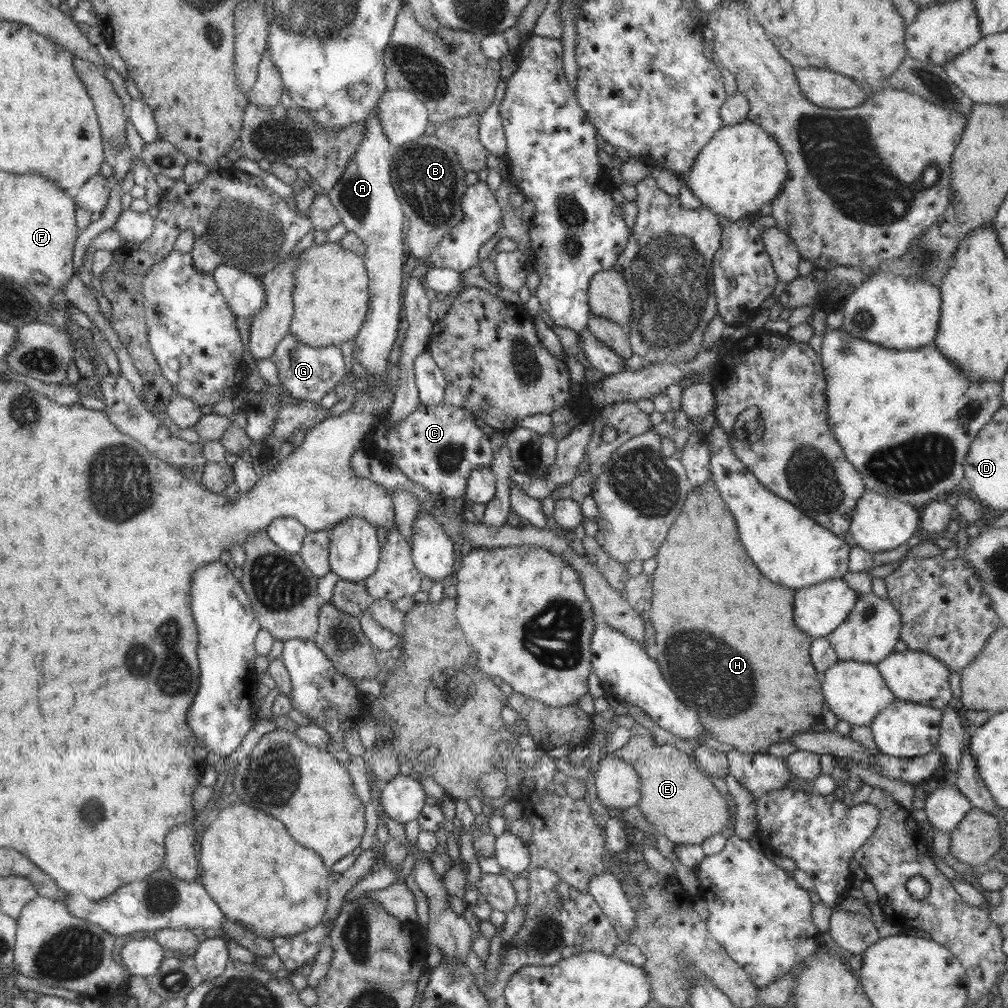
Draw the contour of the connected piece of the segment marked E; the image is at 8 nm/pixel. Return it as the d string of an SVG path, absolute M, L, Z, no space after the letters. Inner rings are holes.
M634 725L631 728L631 737L628 742L620 749L615 750L614 753L618 758L632 766L634 771L640 775L642 796L637 807L640 809L642 816L647 818L647 821L654 826L657 834L663 834L675 844L701 845L705 838L723 833L726 821L730 817L726 799L714 787L712 778L702 770L700 772L686 752L682 752L676 746L670 744L657 744L649 729L642 725Z

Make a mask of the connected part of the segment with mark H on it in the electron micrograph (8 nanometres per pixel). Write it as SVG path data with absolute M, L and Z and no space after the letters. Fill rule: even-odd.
M708 479L702 486L692 488L692 494L689 494L687 498L688 502L685 503L681 513L674 519L672 526L668 529L666 540L660 545L658 552L655 554L657 568L651 574L653 576L653 595L648 620L652 622L656 634L656 663L660 668L662 677L667 681L670 689L676 693L678 700L688 709L696 712L698 720L700 720L708 734L720 742L724 742L724 744L730 744L736 751L747 753L766 752L771 744L788 741L792 735L802 733L821 719L822 706L825 703L822 682L821 677L814 670L810 654L808 654L808 648L811 648L814 639L808 634L804 634L792 622L795 591L791 588L776 586L770 580L766 580L756 570L752 560L748 558L748 554L746 554L746 550L744 550L744 546L742 546L740 538L738 538L739 532L735 518L728 505L719 495L719 490L712 480Z

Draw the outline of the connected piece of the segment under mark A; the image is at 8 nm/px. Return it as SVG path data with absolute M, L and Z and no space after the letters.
M368 118L365 133L354 157L336 185L326 191L327 198L337 210L342 224L358 236L366 245L363 254L369 278L368 313L362 328L356 335L352 356L364 366L371 379L382 380L388 370L388 358L398 336L398 323L403 317L402 273L406 252L404 252L403 226L405 214L392 186L392 158L394 146L385 137L379 118Z

